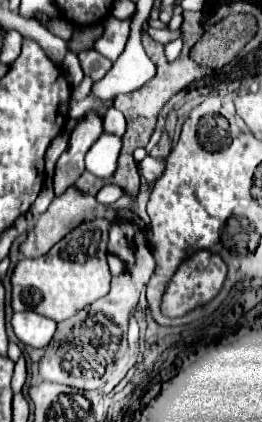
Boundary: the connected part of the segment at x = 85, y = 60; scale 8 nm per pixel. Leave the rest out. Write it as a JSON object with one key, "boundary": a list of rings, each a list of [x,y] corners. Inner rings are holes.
{"boundary":[[[94,48],[80,52],[78,58],[80,58],[80,64],[82,64],[84,76],[91,78],[93,83],[102,79],[102,76],[108,72],[108,58],[98,54]]]}

